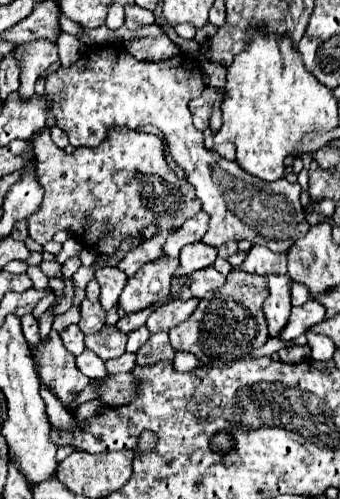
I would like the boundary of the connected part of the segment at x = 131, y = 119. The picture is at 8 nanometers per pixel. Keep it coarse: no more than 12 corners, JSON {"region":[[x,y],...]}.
{"region":[[87,50],[45,80],[73,148],[157,126],[209,230],[287,252],[301,186],[203,146],[193,56]]}

